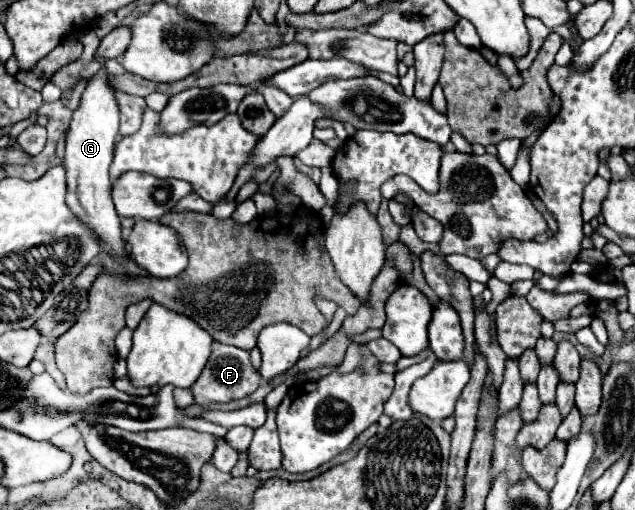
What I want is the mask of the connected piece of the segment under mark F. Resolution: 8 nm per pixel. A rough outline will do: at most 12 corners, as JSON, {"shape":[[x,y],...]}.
{"shape":[[214,342],[194,402],[240,400],[260,384],[250,352]]}

